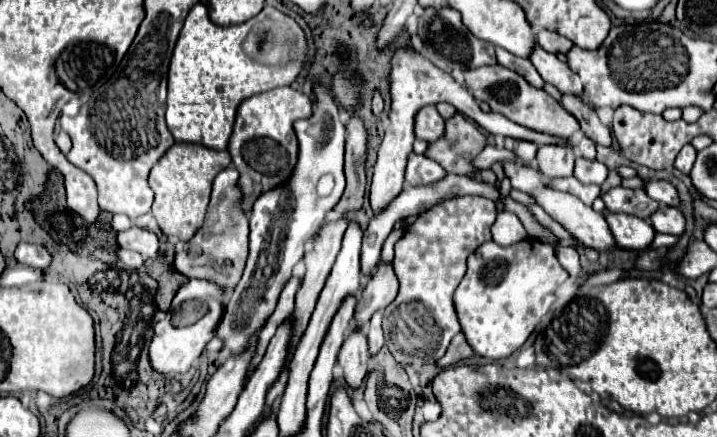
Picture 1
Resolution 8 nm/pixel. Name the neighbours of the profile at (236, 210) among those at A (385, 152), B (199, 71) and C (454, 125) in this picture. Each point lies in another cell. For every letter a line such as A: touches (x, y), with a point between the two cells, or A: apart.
A: apart
B: apart
C: apart

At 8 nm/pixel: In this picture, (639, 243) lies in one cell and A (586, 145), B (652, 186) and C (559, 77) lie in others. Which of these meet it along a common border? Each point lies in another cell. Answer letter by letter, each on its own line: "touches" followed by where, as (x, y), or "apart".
A: apart
B: apart
C: apart

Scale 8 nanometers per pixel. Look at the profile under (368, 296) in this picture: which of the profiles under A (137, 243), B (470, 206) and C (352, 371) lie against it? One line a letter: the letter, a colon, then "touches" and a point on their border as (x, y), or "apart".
A: apart
B: touches (398, 287)
C: touches (358, 326)

